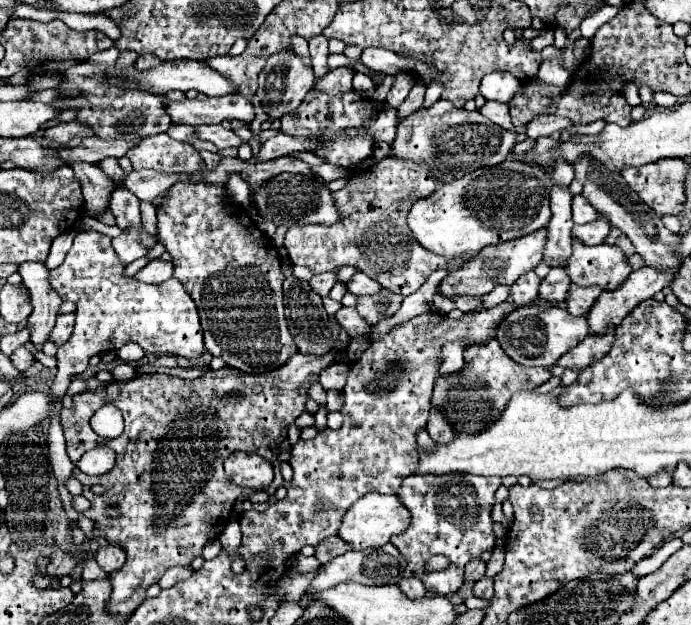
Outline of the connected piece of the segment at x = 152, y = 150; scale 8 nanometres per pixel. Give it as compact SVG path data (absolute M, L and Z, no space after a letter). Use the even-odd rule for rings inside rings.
M168 134L144 138L126 154L134 170L150 168L164 174L194 174L204 170L204 160L198 150L186 142L176 142Z

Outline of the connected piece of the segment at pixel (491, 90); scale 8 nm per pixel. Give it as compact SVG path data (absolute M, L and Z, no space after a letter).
M490 72L482 78L480 84L480 94L486 100L494 100L494 102L510 102L512 96L516 94L516 90L520 90L522 82L518 78L514 78L512 74L506 72Z

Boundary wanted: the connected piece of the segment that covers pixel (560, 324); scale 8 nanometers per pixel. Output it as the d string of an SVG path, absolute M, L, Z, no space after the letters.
M532 304L524 308L512 310L508 318L498 326L496 340L500 342L502 350L518 364L522 366L544 366L550 368L562 358L576 342L582 342L588 336L588 322L584 316L576 318L568 314L566 308L560 306L544 306L544 304Z

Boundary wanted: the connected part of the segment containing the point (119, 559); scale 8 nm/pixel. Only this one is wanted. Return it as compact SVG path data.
M116 544L100 546L98 552L96 552L96 562L98 562L98 566L104 572L112 574L114 570L120 570L120 566L124 566L124 562L126 562L124 548L122 546L116 546Z

